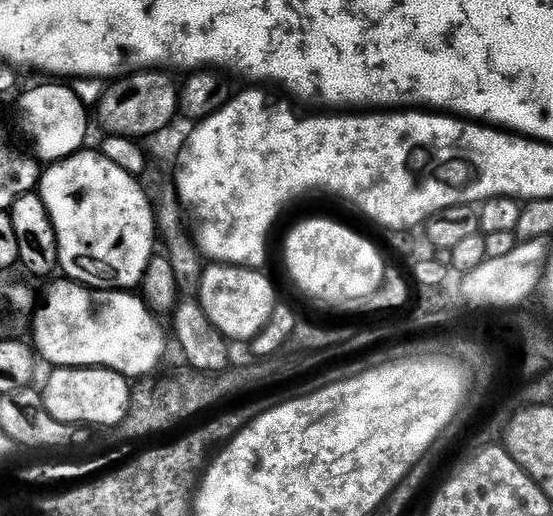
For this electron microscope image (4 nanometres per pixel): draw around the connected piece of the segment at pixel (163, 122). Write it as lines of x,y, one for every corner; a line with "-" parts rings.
136,72
120,77
99,98
98,125
117,138
150,139
177,117
179,90
167,72

